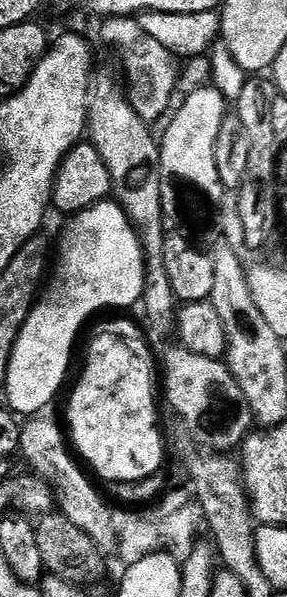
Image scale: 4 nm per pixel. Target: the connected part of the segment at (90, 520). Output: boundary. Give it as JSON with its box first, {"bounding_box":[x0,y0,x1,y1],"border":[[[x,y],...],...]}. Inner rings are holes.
{"bounding_box":[19,416,119,556],"border":[[[48,416],[29,417],[21,425],[19,457],[32,458],[32,466],[36,469],[33,471],[46,482],[53,484],[58,491],[59,509],[67,514],[71,522],[78,524],[78,528],[82,528],[82,532],[86,532],[90,540],[94,540],[100,553],[105,556],[115,555],[119,551],[119,540],[114,530],[113,511],[108,510],[103,496],[92,487],[93,479],[80,471],[81,463],[70,453],[70,442],[62,426],[60,431],[58,423],[44,417]]]}

